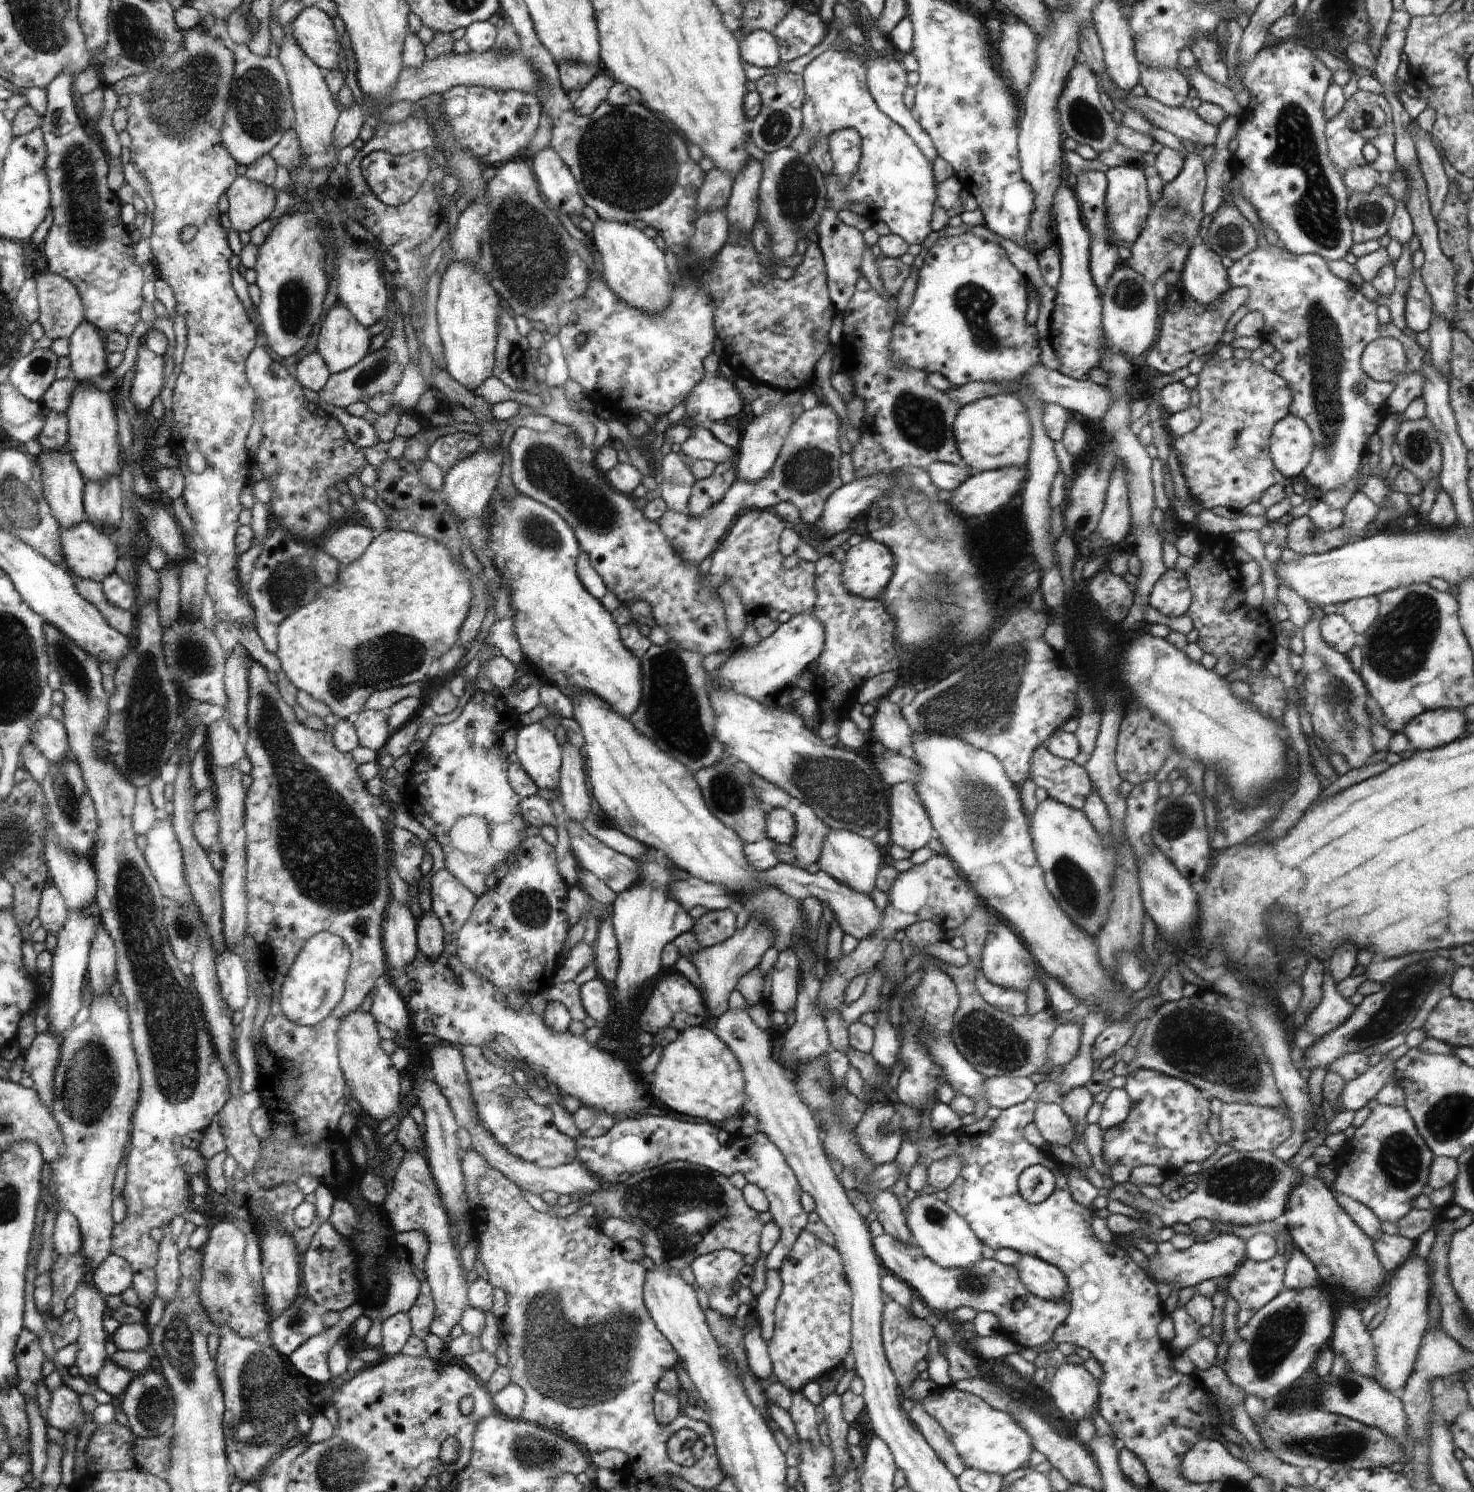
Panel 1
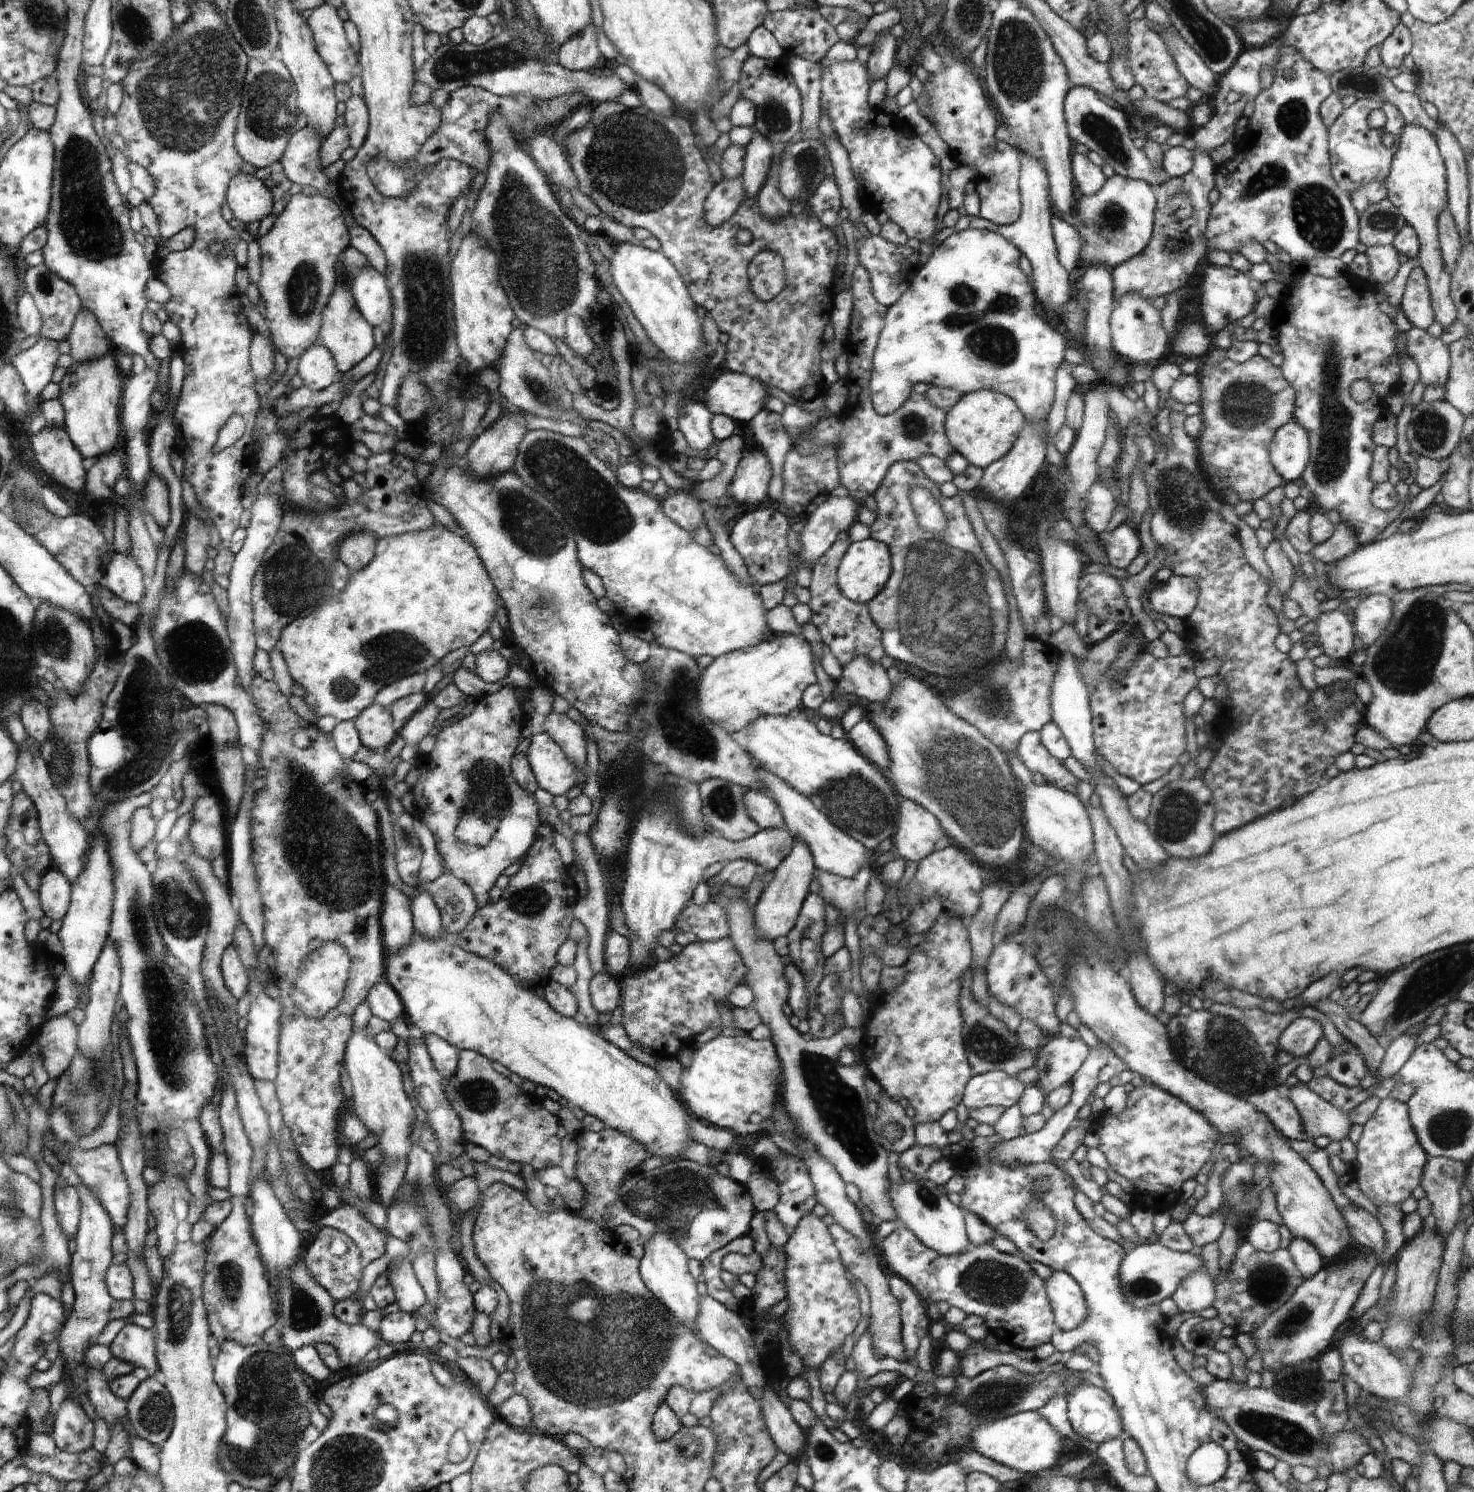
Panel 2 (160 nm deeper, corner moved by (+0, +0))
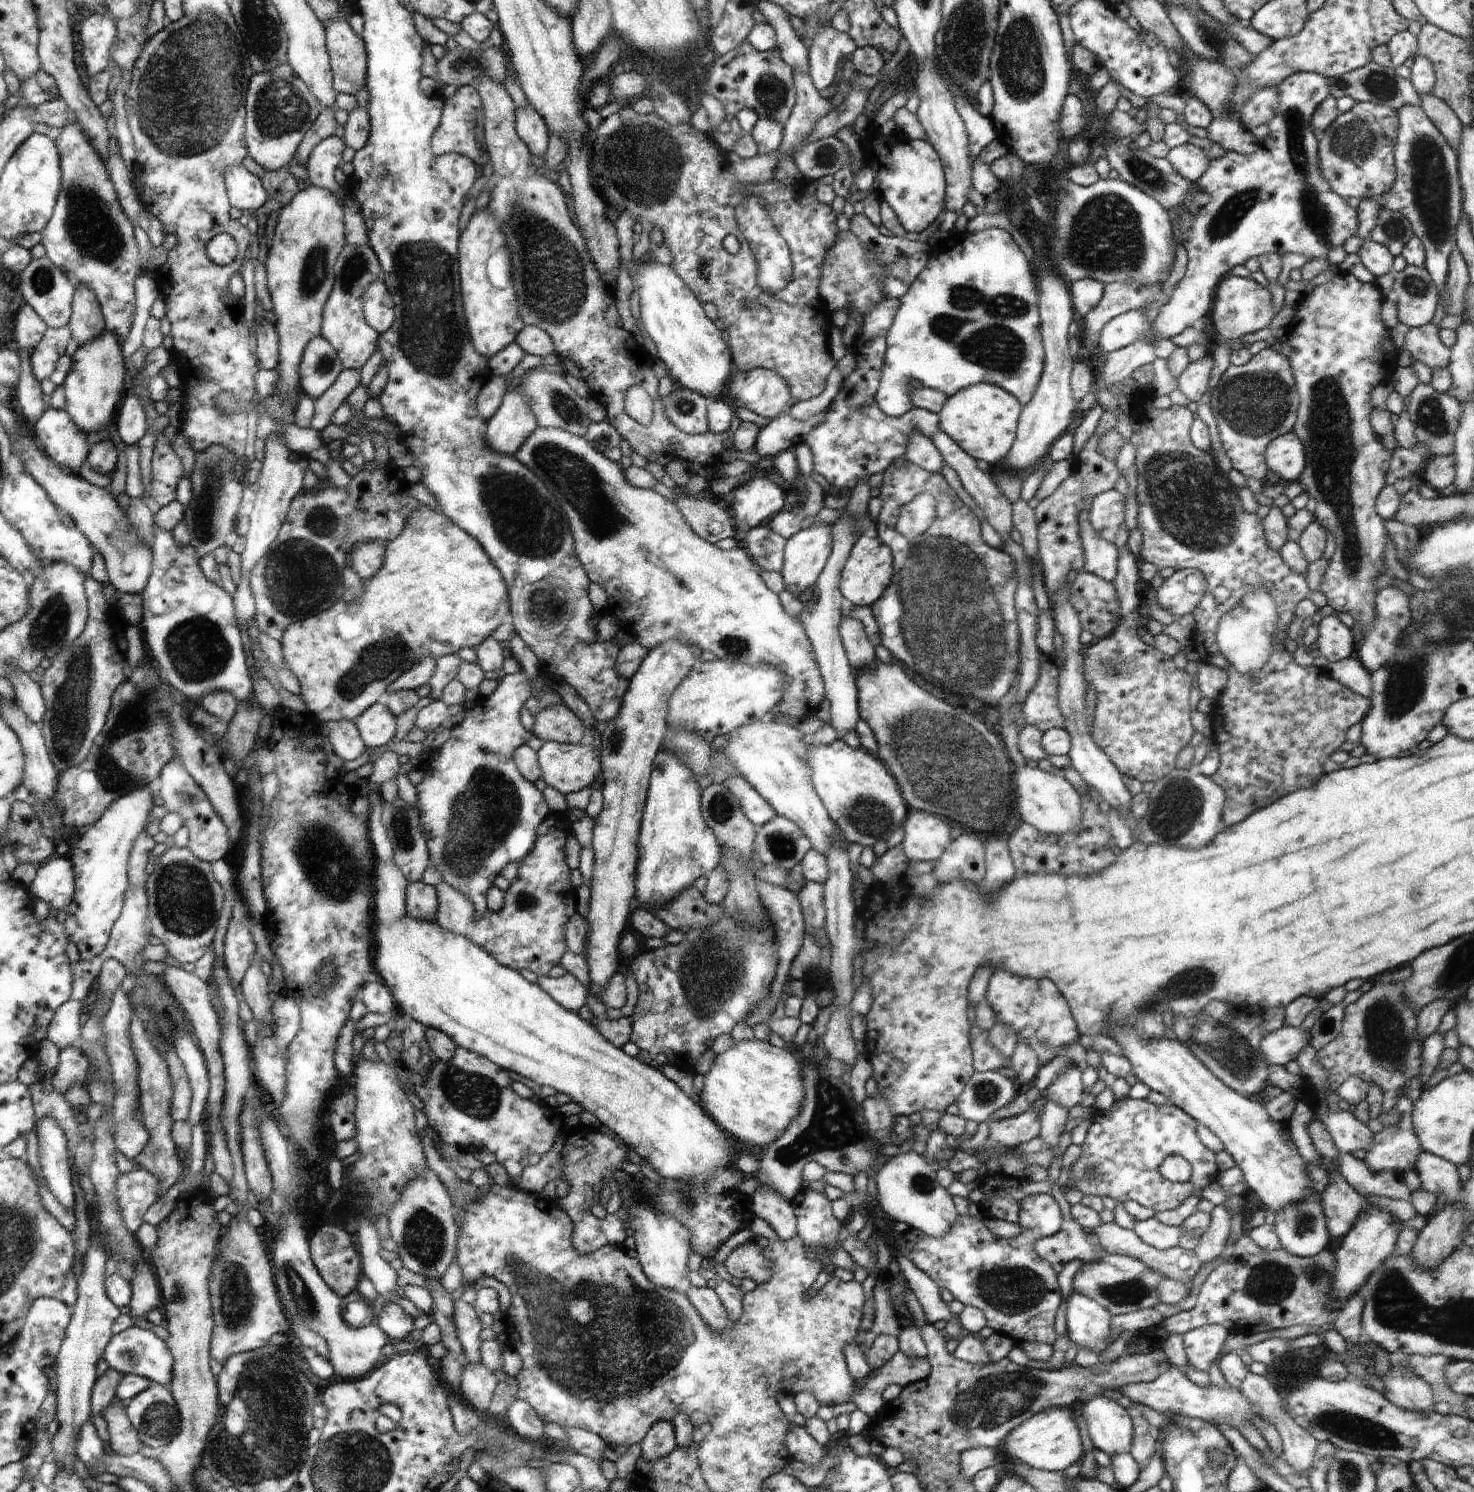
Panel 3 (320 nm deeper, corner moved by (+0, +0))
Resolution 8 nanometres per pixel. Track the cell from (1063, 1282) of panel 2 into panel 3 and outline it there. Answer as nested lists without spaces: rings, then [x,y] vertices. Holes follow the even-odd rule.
[[[1074,1291],[1069,1297],[1066,1324],[1067,1334],[1078,1347],[1106,1353],[1112,1342],[1112,1315],[1095,1300]]]

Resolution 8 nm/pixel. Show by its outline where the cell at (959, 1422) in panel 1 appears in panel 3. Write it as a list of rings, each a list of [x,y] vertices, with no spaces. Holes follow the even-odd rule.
[[[1066,1407],[1046,1409],[1017,1426],[1005,1438],[1005,1450],[1021,1464],[1045,1471],[1063,1472],[1082,1456],[1082,1438],[1074,1413]]]

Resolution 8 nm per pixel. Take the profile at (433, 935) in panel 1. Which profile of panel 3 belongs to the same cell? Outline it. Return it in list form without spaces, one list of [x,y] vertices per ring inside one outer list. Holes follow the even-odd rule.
[[[422,880],[409,883],[405,901],[408,916],[428,922],[437,920],[436,911],[439,902],[437,890],[432,885]]]

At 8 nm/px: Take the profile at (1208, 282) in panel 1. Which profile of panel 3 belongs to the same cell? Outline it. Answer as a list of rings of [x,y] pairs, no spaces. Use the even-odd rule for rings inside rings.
[[[1228,275],[1220,281],[1215,292],[1215,301],[1210,316],[1222,341],[1240,340],[1241,336],[1269,327],[1276,315],[1272,307],[1271,294],[1267,287],[1262,287],[1253,279]]]

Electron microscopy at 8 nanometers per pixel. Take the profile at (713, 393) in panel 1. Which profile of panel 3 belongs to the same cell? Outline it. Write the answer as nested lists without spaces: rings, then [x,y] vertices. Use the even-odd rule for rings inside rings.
[[[768,369],[736,372],[728,393],[738,407],[747,408],[770,420],[788,415],[791,406],[796,403],[783,378]]]

